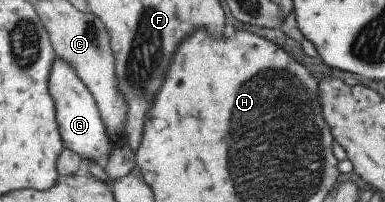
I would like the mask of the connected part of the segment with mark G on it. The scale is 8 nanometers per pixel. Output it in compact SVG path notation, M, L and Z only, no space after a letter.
M57 56L51 62L47 88L49 88L49 96L53 100L53 106L55 106L55 120L57 120L63 147L73 151L81 160L103 164L111 154L113 142L108 138L106 129L100 121L99 112L89 90L77 78L75 70Z

